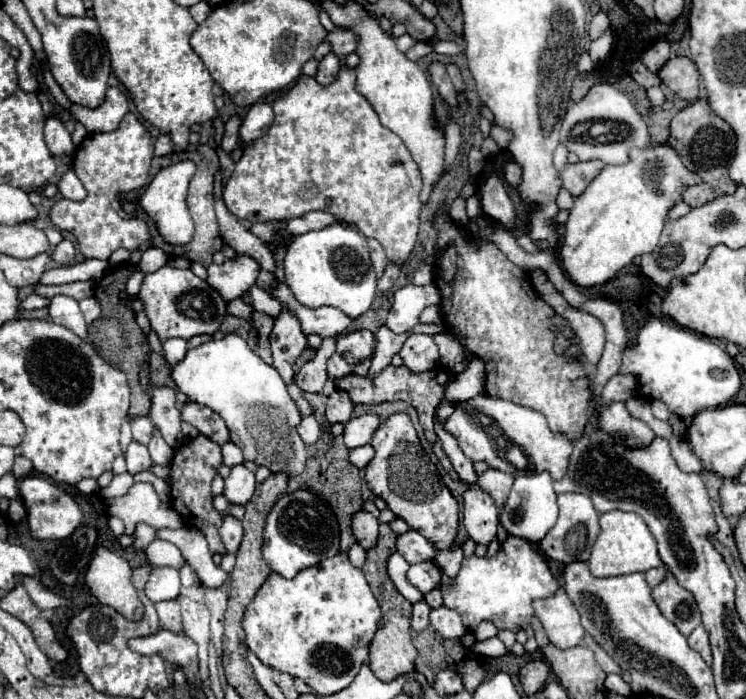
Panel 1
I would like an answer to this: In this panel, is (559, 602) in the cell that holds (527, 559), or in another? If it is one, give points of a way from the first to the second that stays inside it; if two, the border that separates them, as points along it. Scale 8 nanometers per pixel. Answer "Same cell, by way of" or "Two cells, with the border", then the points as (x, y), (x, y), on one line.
Two cells, with the border (534, 615), (533, 600), (551, 596), (561, 584)

